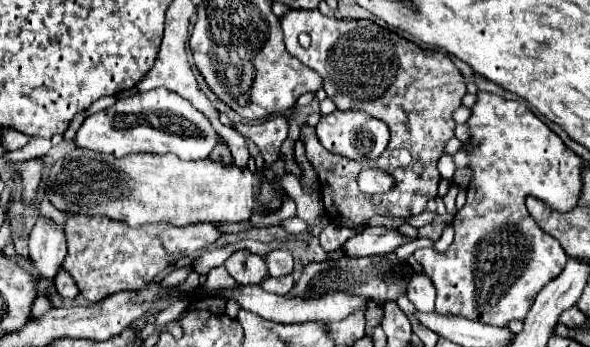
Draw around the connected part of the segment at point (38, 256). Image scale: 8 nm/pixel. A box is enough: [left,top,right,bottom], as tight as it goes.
[29,217,67,279]

